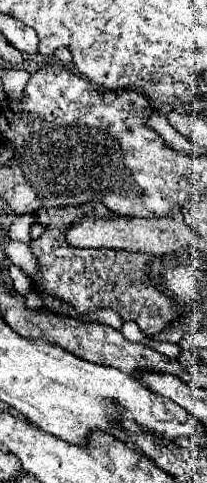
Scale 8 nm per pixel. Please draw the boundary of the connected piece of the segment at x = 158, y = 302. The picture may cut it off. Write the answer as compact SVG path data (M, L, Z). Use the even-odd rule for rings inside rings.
M81 205L65 209L39 209L39 223L47 223L47 231L31 241L31 249L41 263L39 285L57 299L67 301L79 313L95 309L113 309L123 321L135 321L139 329L153 337L163 331L173 319L179 317L175 301L149 283L153 261L161 261L147 253L129 253L123 249L77 249L65 243L63 231L67 225L81 217L111 217L103 205Z

